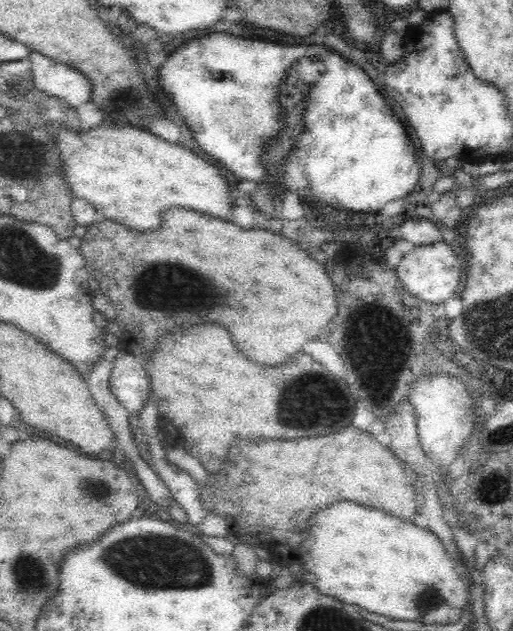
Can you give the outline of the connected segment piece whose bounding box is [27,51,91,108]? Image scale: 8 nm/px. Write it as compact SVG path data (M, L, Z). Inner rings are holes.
M30 51L27 57L36 89L59 98L72 108L89 100L91 86L83 74L41 52Z

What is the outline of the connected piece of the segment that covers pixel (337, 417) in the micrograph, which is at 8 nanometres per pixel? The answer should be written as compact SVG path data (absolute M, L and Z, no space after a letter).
M200 324L194 328L188 328L184 332L170 332L166 336L162 336L156 344L156 350L150 353L150 360L155 369L155 377L150 381L151 390L155 392L158 404L158 426L163 430L166 438L171 446L182 447L188 451L202 466L210 473L216 474L224 468L224 462L228 458L230 446L236 441L236 438L262 438L262 440L296 440L296 438L310 438L310 436L324 436L324 434L332 434L338 432L346 426L350 426L352 416L356 412L356 398L350 394L350 388L346 382L334 376L330 370L326 370L326 366L322 366L320 362L316 362L310 354L298 354L294 360L290 360L286 366L280 368L268 368L268 366L260 366L254 364L252 360L248 360L242 352L238 352L238 345L234 344L230 332L226 332L220 326L212 326L212 324Z

